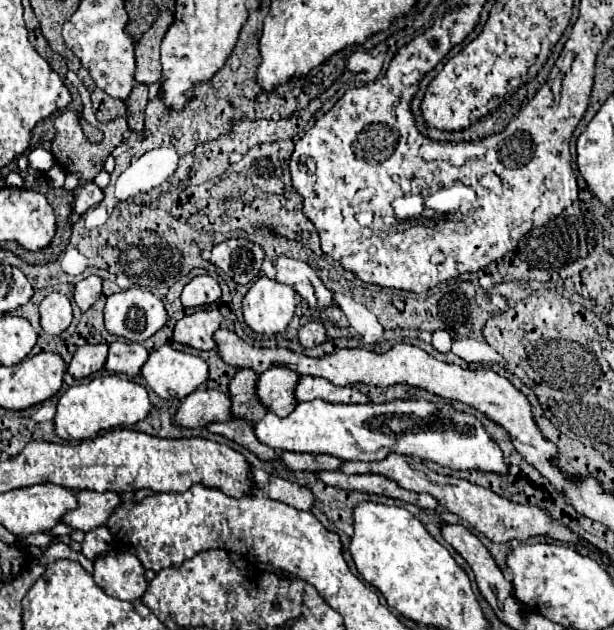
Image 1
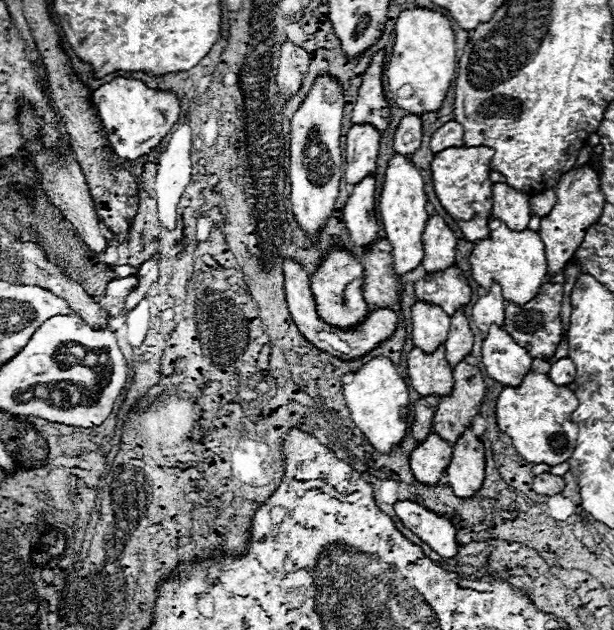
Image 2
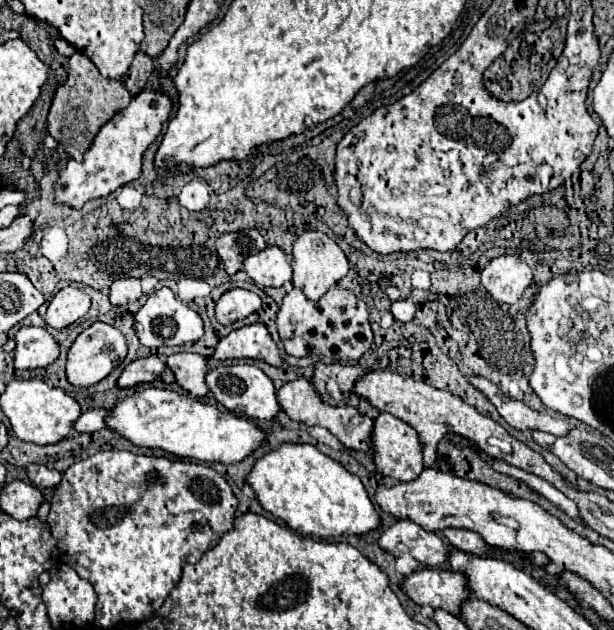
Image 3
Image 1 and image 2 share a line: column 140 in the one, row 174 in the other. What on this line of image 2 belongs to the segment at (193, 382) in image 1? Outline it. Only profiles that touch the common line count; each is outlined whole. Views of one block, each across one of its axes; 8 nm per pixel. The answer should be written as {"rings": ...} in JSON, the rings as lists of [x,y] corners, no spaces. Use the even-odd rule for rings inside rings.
{"rings":[[[370,174],[354,186],[344,206],[344,222],[358,252],[380,236],[374,192],[376,192],[376,178],[374,174]]]}

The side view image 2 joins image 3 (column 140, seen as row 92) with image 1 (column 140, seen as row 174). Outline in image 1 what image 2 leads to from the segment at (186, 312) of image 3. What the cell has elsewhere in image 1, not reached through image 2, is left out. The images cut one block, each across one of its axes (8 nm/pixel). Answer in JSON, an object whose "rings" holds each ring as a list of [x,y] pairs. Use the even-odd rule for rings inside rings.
{"rings":[[[140,288],[112,294],[104,306],[106,330],[130,342],[144,342],[166,324],[166,318],[162,300]]]}

